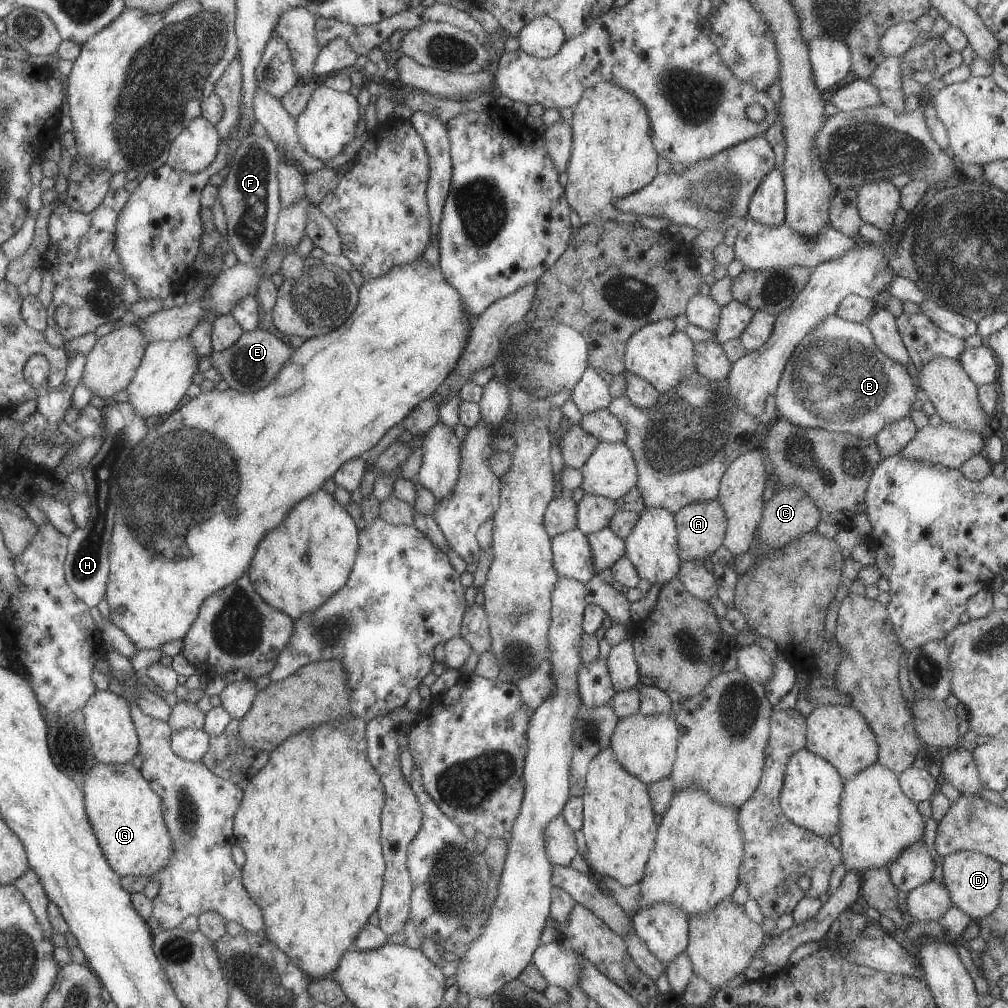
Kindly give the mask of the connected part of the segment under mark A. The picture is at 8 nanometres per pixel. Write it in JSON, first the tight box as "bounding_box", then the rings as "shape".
{"bounding_box":[673,498,726,561],"shape":[[[717,498],[685,505],[673,516],[681,561],[707,560],[722,545],[726,518]]]}

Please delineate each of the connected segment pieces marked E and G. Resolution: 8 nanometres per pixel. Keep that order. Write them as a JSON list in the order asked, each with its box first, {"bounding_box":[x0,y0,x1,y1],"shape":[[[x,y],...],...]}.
[{"bounding_box":[211,329,295,393],"shape":[[[255,329],[241,331],[239,338],[225,350],[211,352],[211,367],[222,374],[222,386],[240,393],[252,393],[267,386],[289,360],[295,348],[271,332]]]},{"bounding_box":[79,762,172,878],"shape":[[[131,762],[123,764],[95,763],[87,768],[79,786],[89,824],[99,848],[116,875],[150,878],[168,859],[172,849],[163,815],[161,799]]]}]

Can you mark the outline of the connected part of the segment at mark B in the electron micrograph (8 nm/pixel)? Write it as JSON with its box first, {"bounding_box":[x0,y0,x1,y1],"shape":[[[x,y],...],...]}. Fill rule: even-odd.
{"bounding_box":[774,314,920,439],"shape":[[[833,314],[795,345],[779,377],[774,403],[777,417],[787,419],[796,427],[823,429],[830,433],[847,433],[860,439],[870,439],[886,424],[909,416],[911,405],[920,397],[920,393],[905,366],[891,360],[877,348],[867,322],[849,322]]]}

